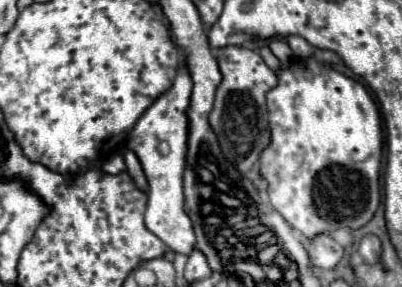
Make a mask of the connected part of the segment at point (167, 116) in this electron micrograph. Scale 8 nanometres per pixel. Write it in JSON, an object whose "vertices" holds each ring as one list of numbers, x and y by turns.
{"vertices":[[183,61,177,69,173,87,165,91,153,105,147,109,137,127,131,131,127,147,137,153,143,171,149,181,149,201,145,211,145,225,155,233,171,251,189,255,195,249,195,233,189,215,185,213,185,193,183,193,183,171,187,157,187,135,189,135,189,99,193,91,193,81]]}

